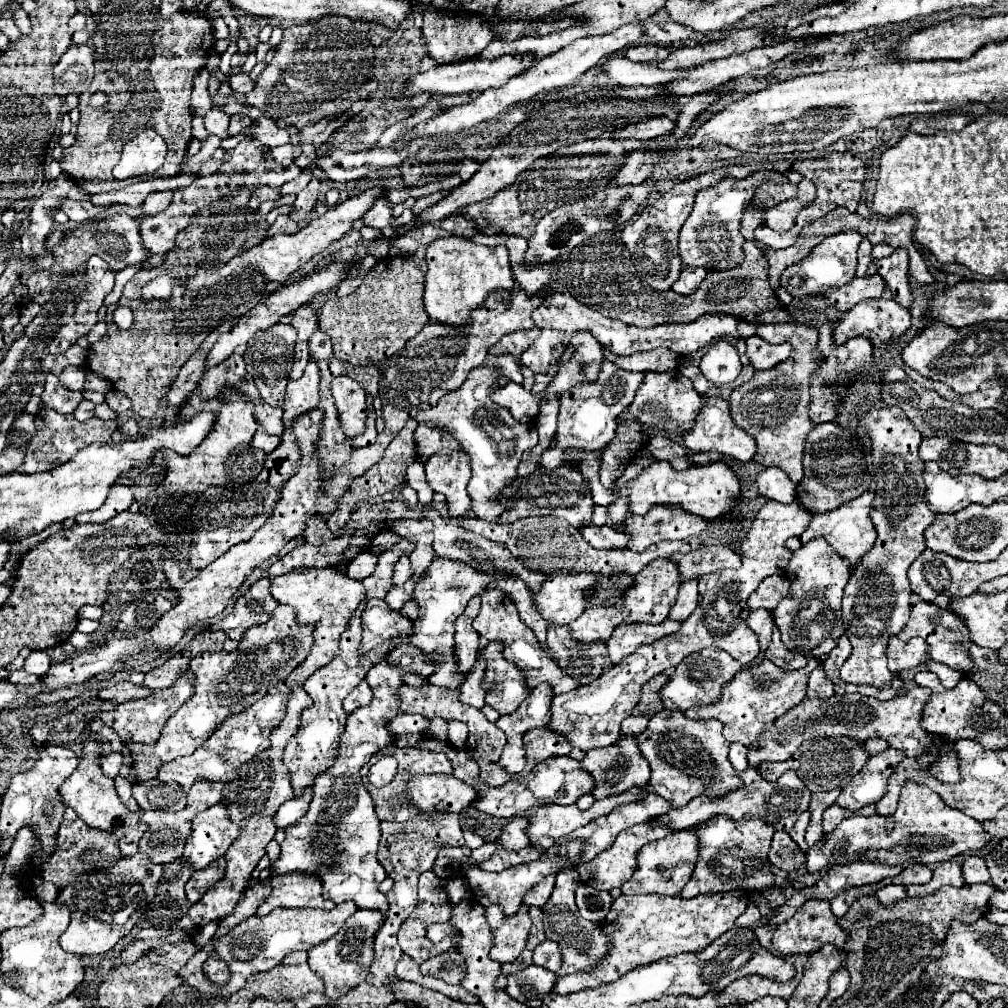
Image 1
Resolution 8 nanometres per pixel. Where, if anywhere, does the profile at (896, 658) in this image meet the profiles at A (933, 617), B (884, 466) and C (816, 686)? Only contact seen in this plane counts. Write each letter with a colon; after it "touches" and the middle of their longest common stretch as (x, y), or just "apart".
A: touches (919, 637)
B: touches (886, 654)
C: apart

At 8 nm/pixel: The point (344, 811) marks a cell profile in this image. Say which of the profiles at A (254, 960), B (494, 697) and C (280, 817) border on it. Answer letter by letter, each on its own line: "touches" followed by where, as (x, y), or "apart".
A: touches (346, 901)
B: apart
C: touches (305, 812)

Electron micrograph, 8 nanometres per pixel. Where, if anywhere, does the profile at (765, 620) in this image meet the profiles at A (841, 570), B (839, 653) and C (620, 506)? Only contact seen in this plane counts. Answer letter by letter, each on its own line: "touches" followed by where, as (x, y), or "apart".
A: touches (773, 619)
B: apart
C: apart

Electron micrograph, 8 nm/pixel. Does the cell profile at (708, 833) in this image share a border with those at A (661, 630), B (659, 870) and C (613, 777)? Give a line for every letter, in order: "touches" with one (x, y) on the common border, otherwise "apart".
A: apart
B: touches (696, 861)
C: apart

